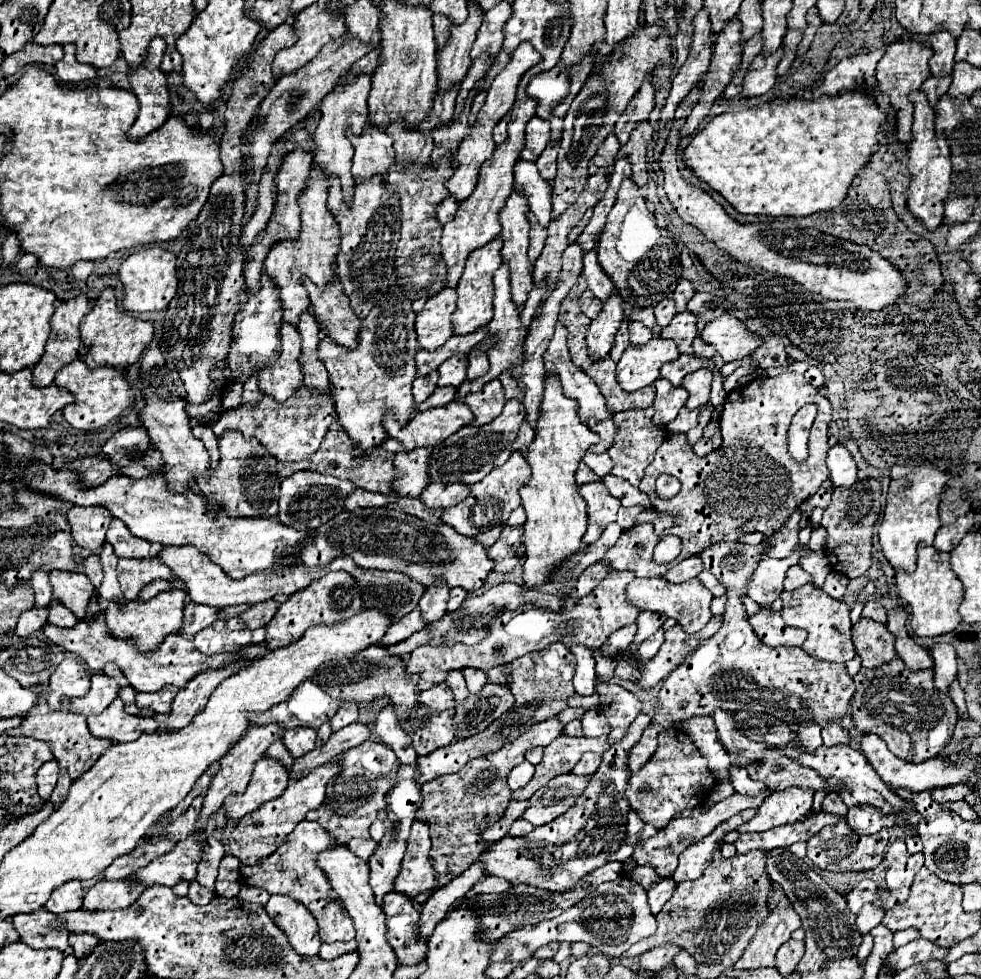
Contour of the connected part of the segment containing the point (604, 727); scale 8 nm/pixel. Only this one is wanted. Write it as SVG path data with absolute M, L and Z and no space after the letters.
M597 707L587 709L581 717L581 723L583 723L583 735L585 737L601 737L601 735L607 735L611 731L607 717Z

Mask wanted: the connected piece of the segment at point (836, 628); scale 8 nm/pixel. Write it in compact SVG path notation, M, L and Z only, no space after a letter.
M811 583L793 591L783 591L781 599L783 599L781 617L785 619L785 623L791 627L801 627L809 633L807 641L803 643L805 653L825 659L825 661L835 661L835 663L845 663L855 657L855 649L851 641L849 607L843 601L829 597L827 593L823 593Z

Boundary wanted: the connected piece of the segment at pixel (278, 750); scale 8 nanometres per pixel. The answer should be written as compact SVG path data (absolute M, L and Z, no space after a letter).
M281 739L273 741L273 743L267 747L267 751L263 753L263 757L277 759L285 769L291 769L291 765L293 765L293 757L289 755L289 749L283 745L283 741L281 741Z

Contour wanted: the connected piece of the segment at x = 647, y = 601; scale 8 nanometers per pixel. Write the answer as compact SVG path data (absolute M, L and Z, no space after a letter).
M663 577L635 579L627 585L625 595L631 601L631 605L637 607L637 609L659 611L659 613L665 613L667 617L673 617L687 633L701 631L709 623L709 619L713 617L711 611L709 611L713 595L709 593L709 589L699 579L689 579L685 583L679 583L679 585L669 585Z

